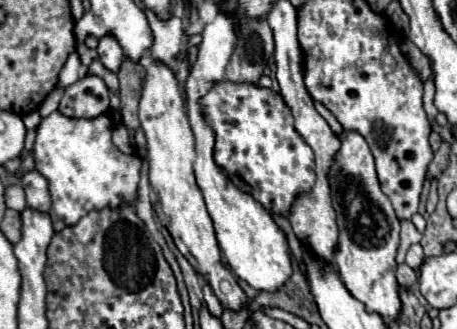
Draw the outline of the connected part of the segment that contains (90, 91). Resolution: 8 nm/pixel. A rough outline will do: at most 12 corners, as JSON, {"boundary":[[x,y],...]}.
{"boundary":[[97,76],[65,88],[59,112],[97,118],[109,112],[109,90]]}

